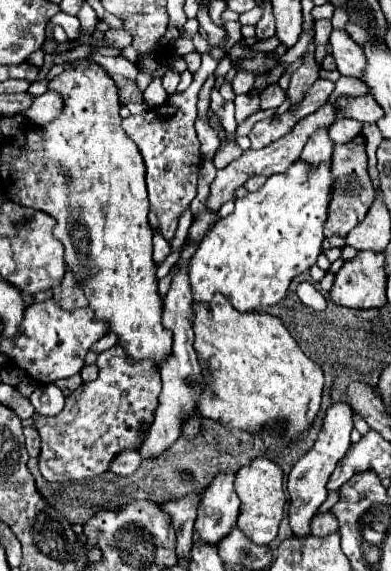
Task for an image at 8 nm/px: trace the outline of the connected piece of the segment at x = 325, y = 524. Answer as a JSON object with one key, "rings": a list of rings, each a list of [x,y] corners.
{"rings":[[[331,511],[327,513],[317,513],[313,523],[311,523],[311,535],[317,535],[317,537],[323,537],[323,535],[329,535],[329,533],[335,533],[337,531],[337,519]]]}

